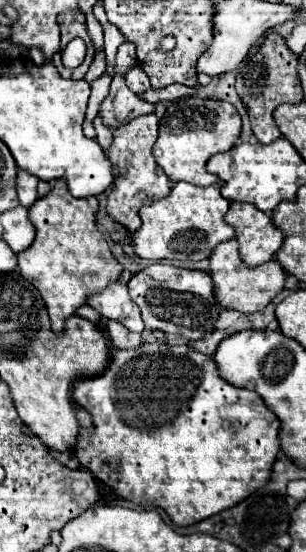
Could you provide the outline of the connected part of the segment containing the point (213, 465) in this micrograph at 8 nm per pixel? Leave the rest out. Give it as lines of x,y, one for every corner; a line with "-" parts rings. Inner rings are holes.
153,341
131,351
111,347
107,369
73,385
75,403
87,409
93,419
91,433
87,433
87,429
79,431
73,455
83,469
111,487
117,497
143,507
161,507
179,527
193,525
237,505
269,481
271,467
279,453
279,419
267,413
267,421
263,421
259,429
247,425
247,429
235,433
235,429
219,417
219,405
243,401
243,397
255,397
255,393
229,385
215,369
215,361
189,345

